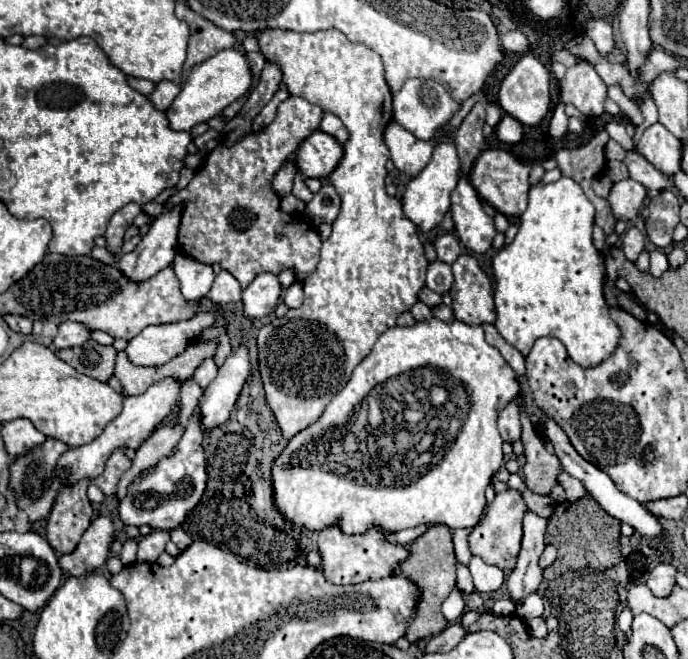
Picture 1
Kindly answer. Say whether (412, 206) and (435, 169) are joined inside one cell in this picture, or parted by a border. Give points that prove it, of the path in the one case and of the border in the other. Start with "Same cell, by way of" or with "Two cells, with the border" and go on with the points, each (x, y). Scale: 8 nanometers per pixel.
Same cell, by way of (419, 209)

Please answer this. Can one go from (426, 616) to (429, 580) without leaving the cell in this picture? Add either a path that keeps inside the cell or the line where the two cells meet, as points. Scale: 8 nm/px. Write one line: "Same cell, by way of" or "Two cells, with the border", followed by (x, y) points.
Same cell, by way of (428, 598)

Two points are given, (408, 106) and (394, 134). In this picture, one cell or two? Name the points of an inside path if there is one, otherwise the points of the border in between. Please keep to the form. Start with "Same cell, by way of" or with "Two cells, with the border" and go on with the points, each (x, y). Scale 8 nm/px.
Two cells, with the border (393, 120), (399, 123), (403, 129), (415, 135), (417, 139), (423, 141), (430, 141), (436, 137), (438, 132), (443, 131)

